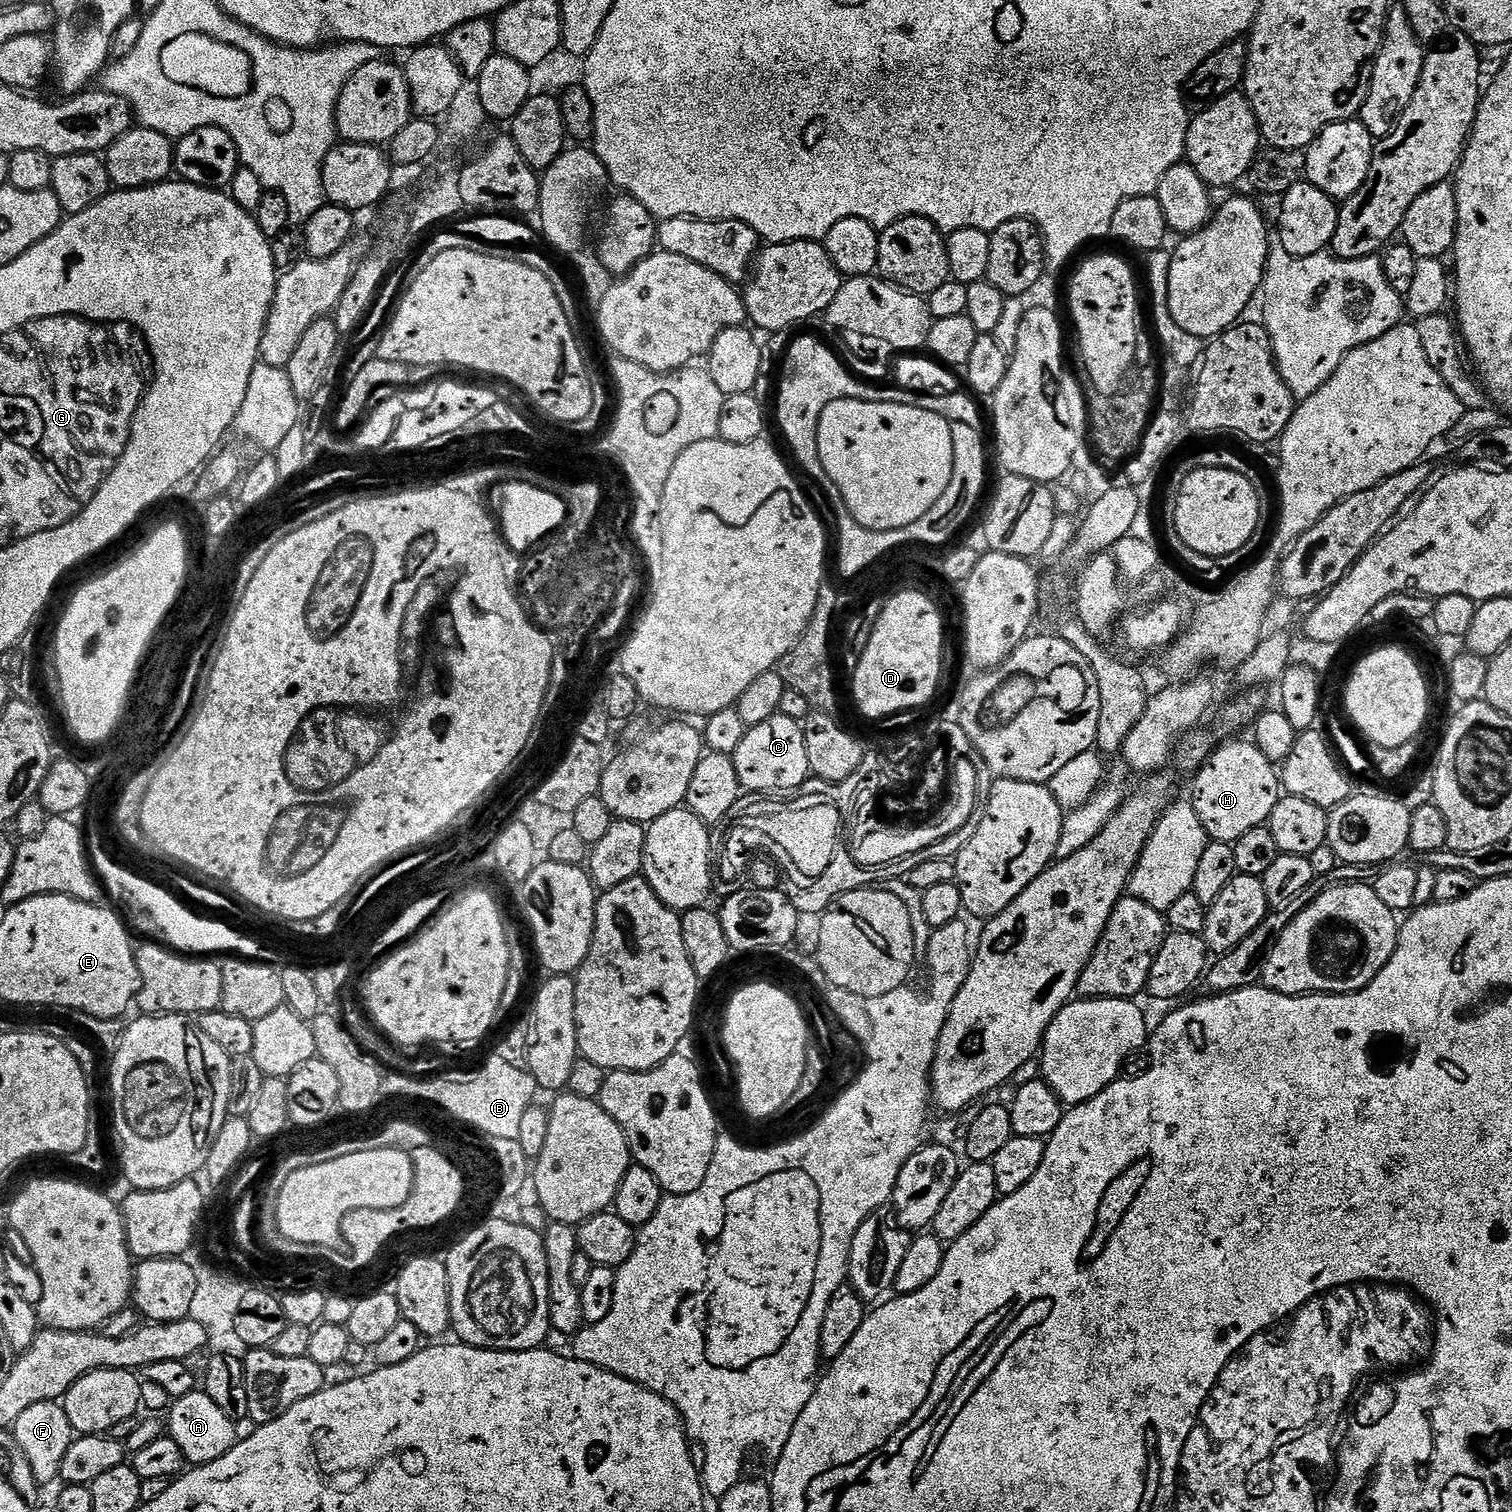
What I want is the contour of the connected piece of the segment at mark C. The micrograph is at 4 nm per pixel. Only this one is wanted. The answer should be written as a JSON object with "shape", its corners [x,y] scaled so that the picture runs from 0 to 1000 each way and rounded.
{"shape":[[[514,472],[507,478],[495,482],[493,488],[491,488],[491,491],[483,501],[488,509],[488,517],[493,524],[522,524],[524,525],[536,516],[532,482],[530,477],[525,475]]]}

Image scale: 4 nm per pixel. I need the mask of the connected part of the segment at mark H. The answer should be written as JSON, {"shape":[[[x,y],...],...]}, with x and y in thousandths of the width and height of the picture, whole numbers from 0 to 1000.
{"shape":[[[827,489],[815,489],[808,495],[806,493],[796,506],[791,509],[790,515],[791,517],[788,519],[788,526],[787,526],[788,535],[792,538],[800,554],[808,558],[815,559],[819,554],[821,554],[821,552],[824,552],[824,549],[838,546],[843,533],[848,526],[848,517],[845,506],[839,503],[837,499],[835,499],[835,496],[832,496],[832,493]]]}

